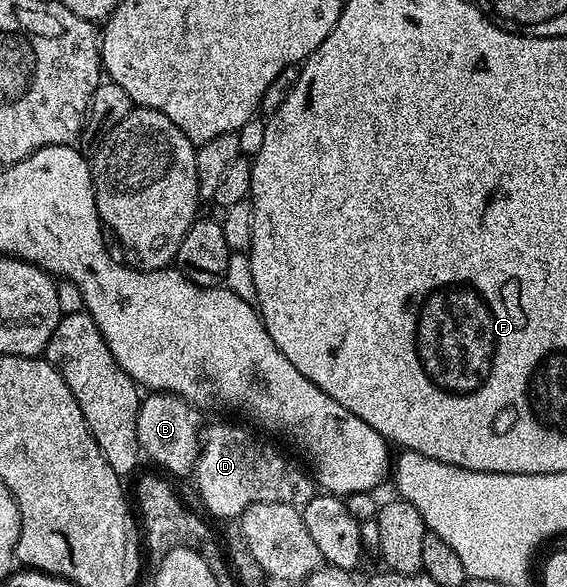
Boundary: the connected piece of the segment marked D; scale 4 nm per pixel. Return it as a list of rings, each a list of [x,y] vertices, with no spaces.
[[[227,422],[210,426],[202,435],[193,475],[209,513],[235,520],[245,512],[245,508],[249,508],[249,504],[280,502],[301,508],[315,498],[317,483],[314,477],[302,465],[294,466],[277,447]]]

